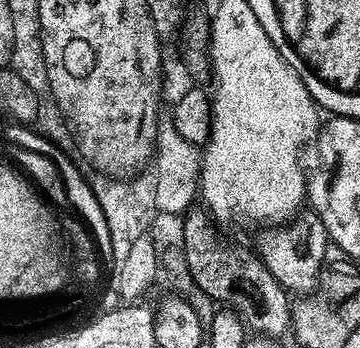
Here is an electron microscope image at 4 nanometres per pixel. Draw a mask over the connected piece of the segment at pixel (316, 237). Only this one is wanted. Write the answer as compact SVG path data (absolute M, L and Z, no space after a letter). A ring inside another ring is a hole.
M304 210L291 222L269 227L265 232L268 233L260 240L258 255L266 270L270 270L270 274L274 274L274 278L278 278L280 285L290 294L313 292L318 286L322 265L325 263L324 255L330 249L328 231L321 222L320 215Z

